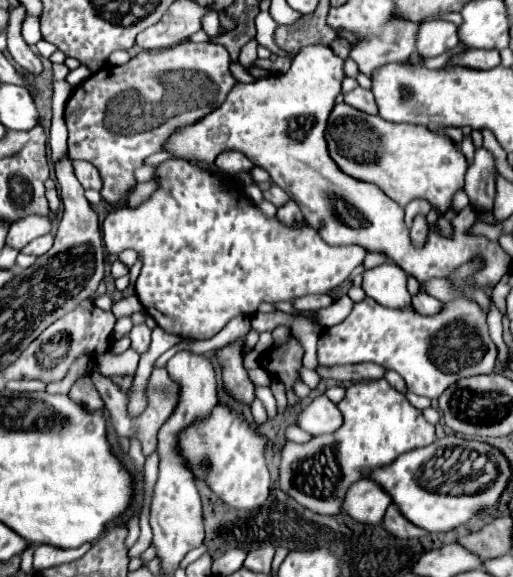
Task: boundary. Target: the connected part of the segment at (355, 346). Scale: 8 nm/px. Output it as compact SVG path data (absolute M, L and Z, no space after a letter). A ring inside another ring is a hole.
M364 298L362 302L354 304L352 314L344 322L332 328L324 328L318 340L318 364L320 366L332 368L332 366L360 364L360 362L374 362L374 364L384 366L386 370L398 372L406 380L408 392L414 392L426 398L438 398L450 384L454 384L460 378L476 376L476 374L490 374L496 364L496 346L488 336L486 314L472 300L458 298L458 300L444 304L444 310L436 316L420 316L414 312L414 308L402 308L402 310L384 308L382 304L376 304L376 300Z

